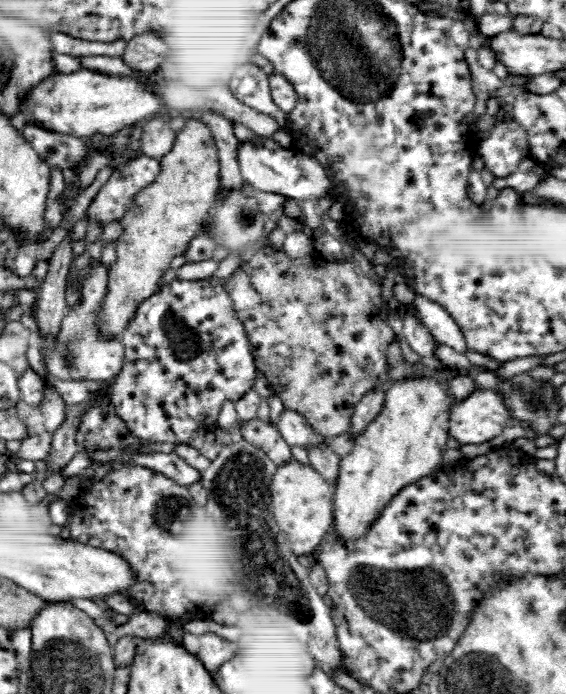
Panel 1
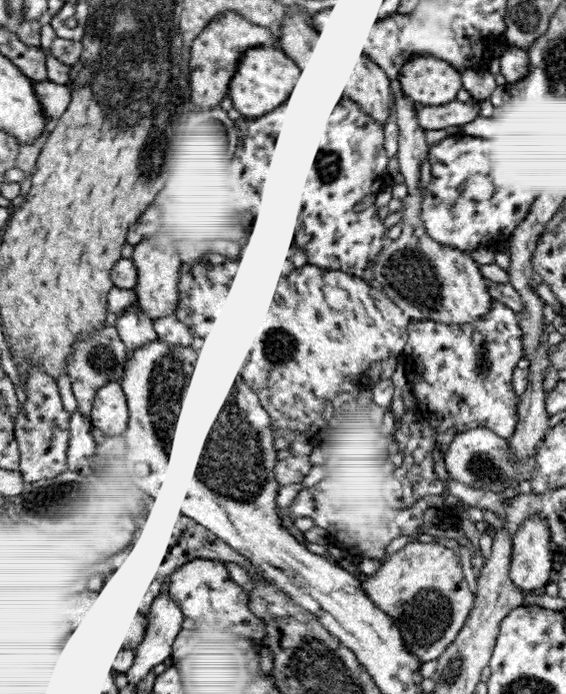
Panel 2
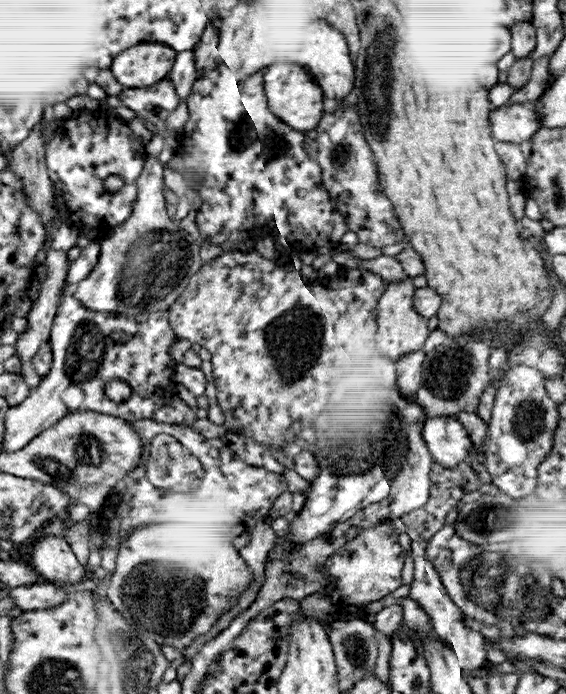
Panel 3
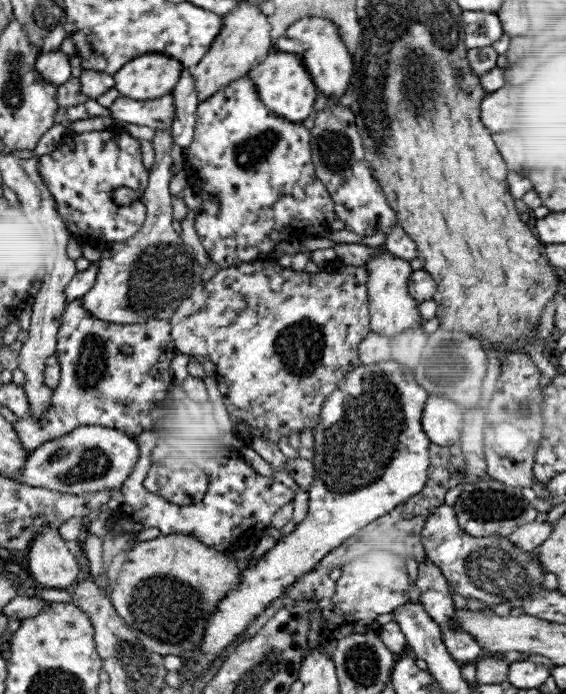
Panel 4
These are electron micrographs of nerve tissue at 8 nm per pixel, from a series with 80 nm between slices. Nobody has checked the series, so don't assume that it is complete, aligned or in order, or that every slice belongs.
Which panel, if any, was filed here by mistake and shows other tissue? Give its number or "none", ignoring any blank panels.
1

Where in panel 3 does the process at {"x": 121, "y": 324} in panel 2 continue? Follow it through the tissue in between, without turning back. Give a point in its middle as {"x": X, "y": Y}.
{"x": 406, "y": 370}

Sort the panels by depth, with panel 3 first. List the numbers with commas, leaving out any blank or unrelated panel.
3, 4, 2

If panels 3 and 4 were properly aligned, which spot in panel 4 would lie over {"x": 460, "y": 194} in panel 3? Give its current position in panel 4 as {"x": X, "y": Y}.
{"x": 456, "y": 181}

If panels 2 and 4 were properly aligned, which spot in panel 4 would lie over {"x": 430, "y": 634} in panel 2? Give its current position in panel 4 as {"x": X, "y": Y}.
{"x": 159, "y": 624}

